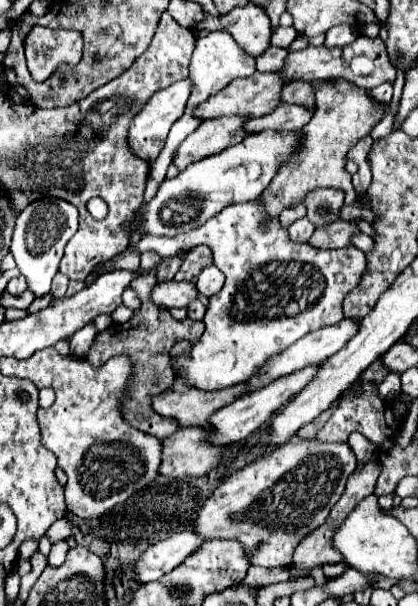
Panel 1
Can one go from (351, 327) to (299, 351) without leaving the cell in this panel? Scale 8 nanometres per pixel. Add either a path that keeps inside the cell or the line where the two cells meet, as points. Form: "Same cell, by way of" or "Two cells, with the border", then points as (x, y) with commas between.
Same cell, by way of (307, 348)

